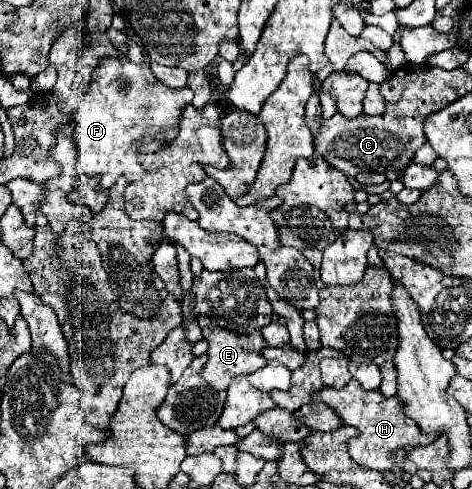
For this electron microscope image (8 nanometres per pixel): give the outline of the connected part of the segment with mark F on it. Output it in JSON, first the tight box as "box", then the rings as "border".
{"box":[72,56,192,188],"border":[[[106,56],[92,72],[90,90],[82,96],[82,104],[76,114],[76,128],[72,130],[72,140],[78,152],[78,170],[90,176],[100,176],[100,186],[110,188],[118,176],[126,176],[128,182],[140,180],[144,170],[136,158],[136,138],[140,134],[158,136],[146,140],[142,152],[154,152],[160,148],[162,140],[172,140],[176,136],[178,116],[182,108],[192,102],[190,88],[170,88],[156,80],[148,62],[124,62],[114,56]]]}

